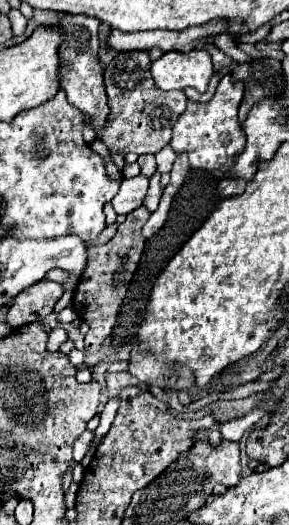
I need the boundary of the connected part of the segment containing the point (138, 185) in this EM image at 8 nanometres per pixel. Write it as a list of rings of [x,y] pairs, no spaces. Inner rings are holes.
[[[143,175],[133,177],[133,179],[123,179],[119,193],[111,201],[115,213],[127,215],[127,213],[135,211],[137,207],[141,207],[143,197],[147,195],[147,187],[149,187],[149,179]]]

